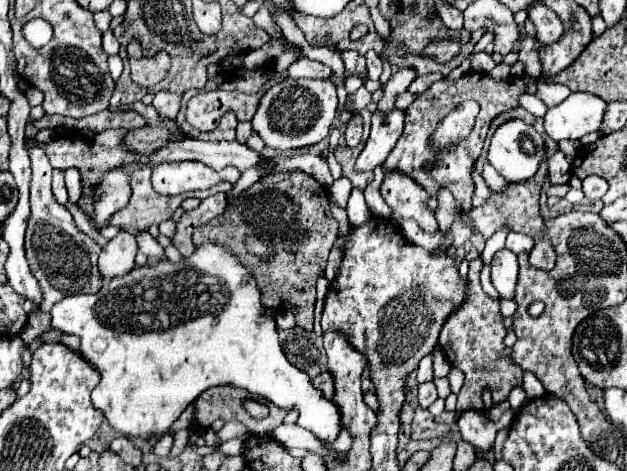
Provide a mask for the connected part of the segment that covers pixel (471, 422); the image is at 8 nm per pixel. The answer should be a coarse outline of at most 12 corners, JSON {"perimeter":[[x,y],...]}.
{"perimeter":[[511,409],[498,422],[483,411],[467,411],[457,421],[463,441],[489,453],[495,435],[510,427]]}

